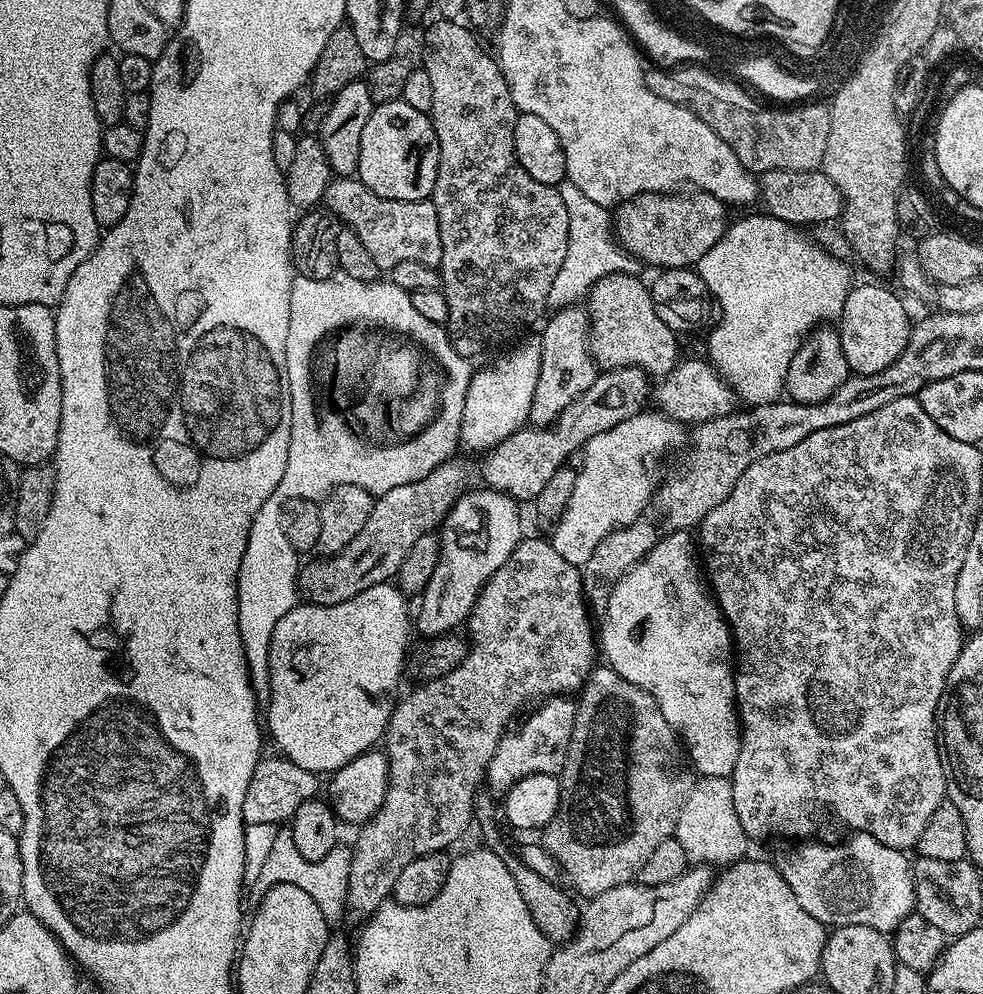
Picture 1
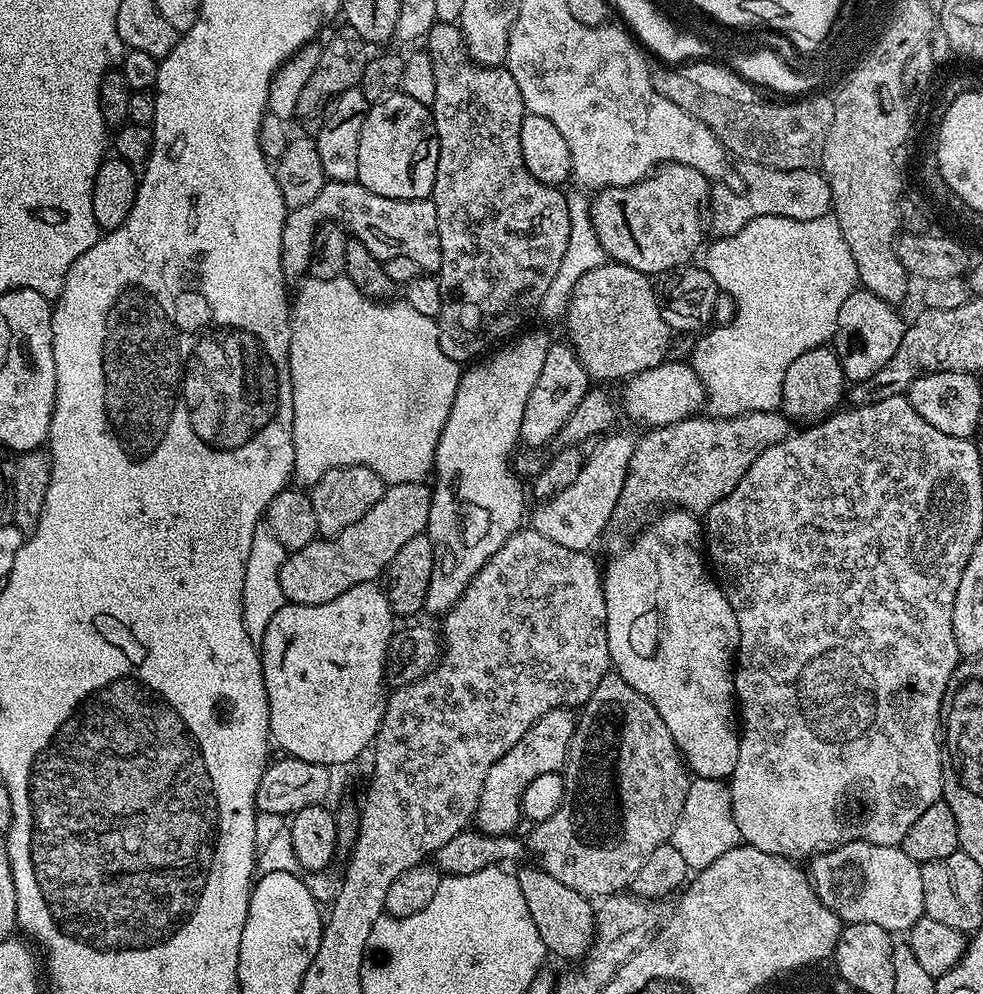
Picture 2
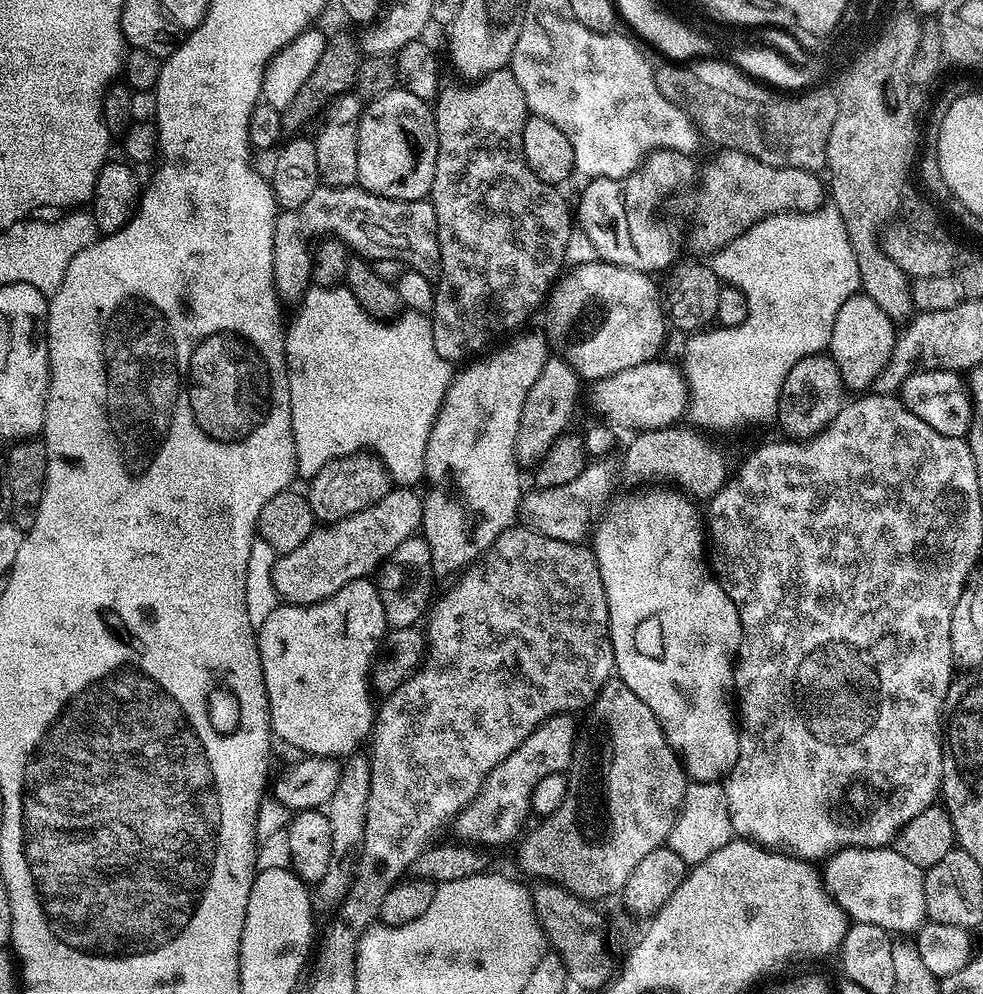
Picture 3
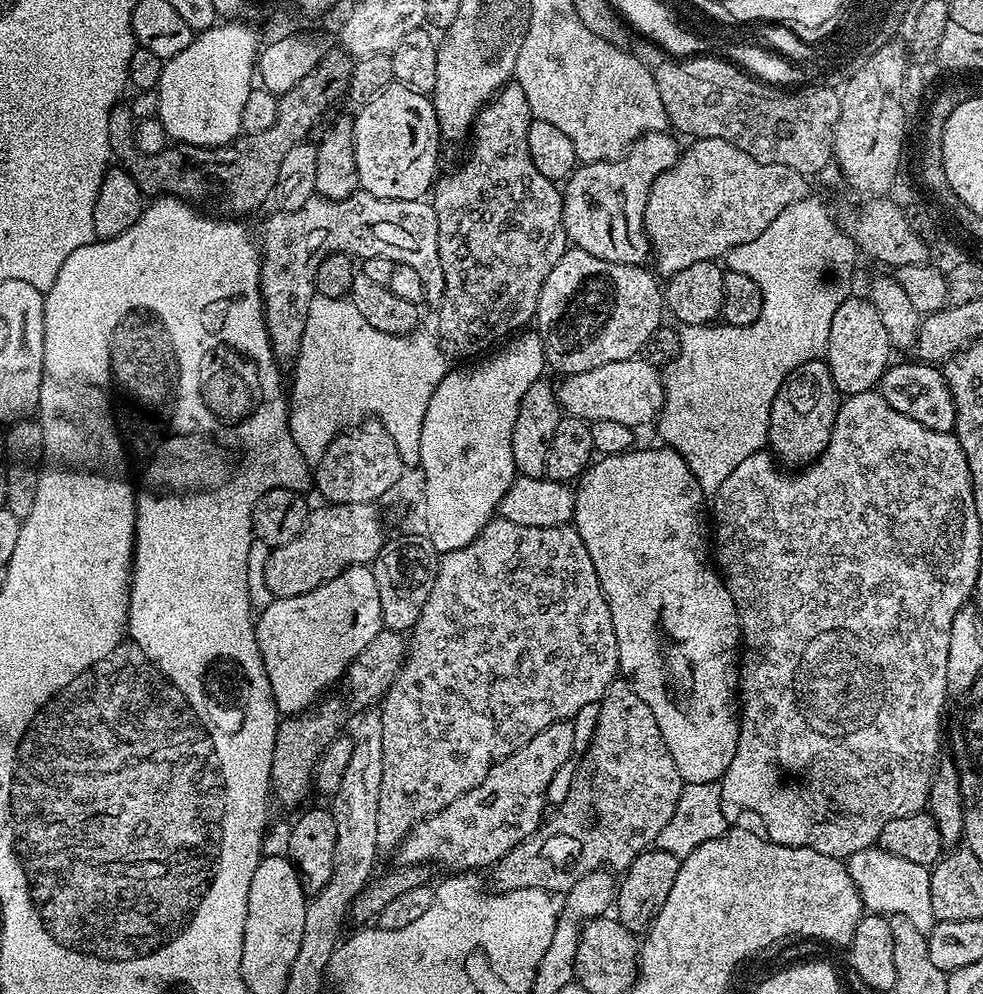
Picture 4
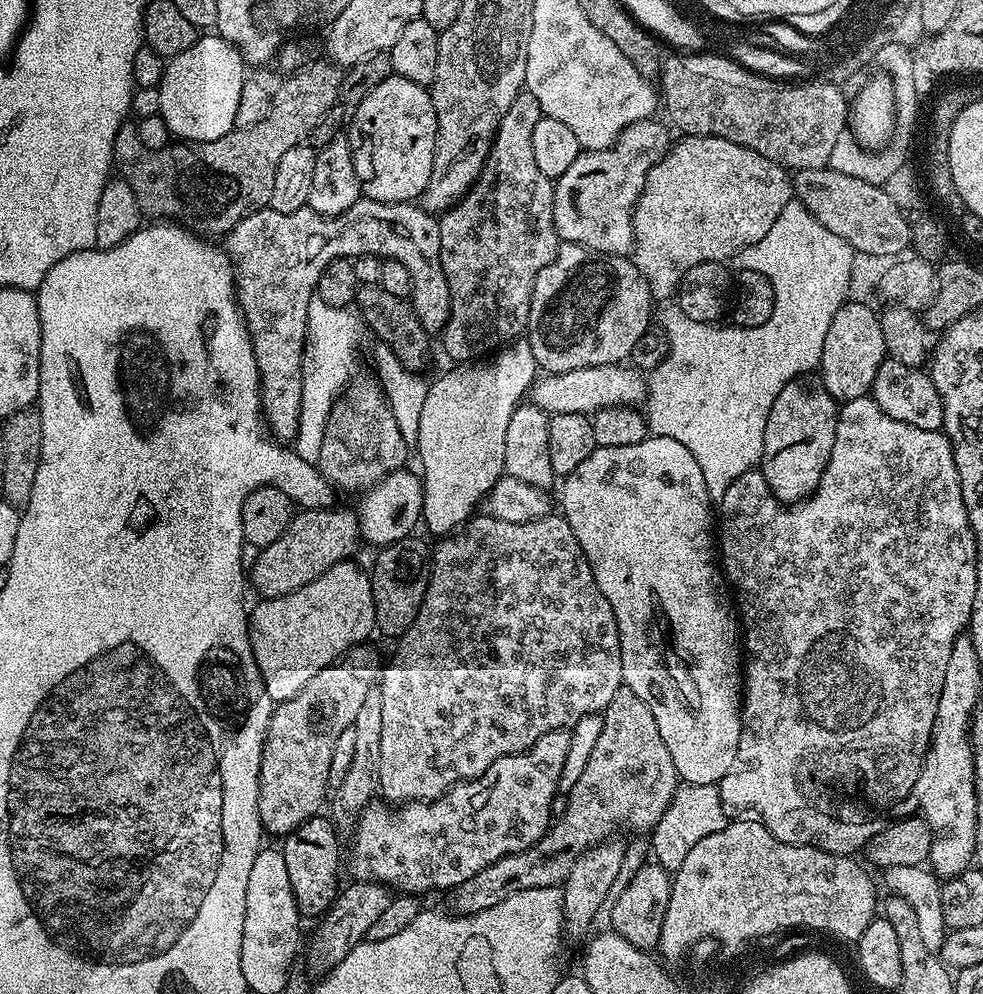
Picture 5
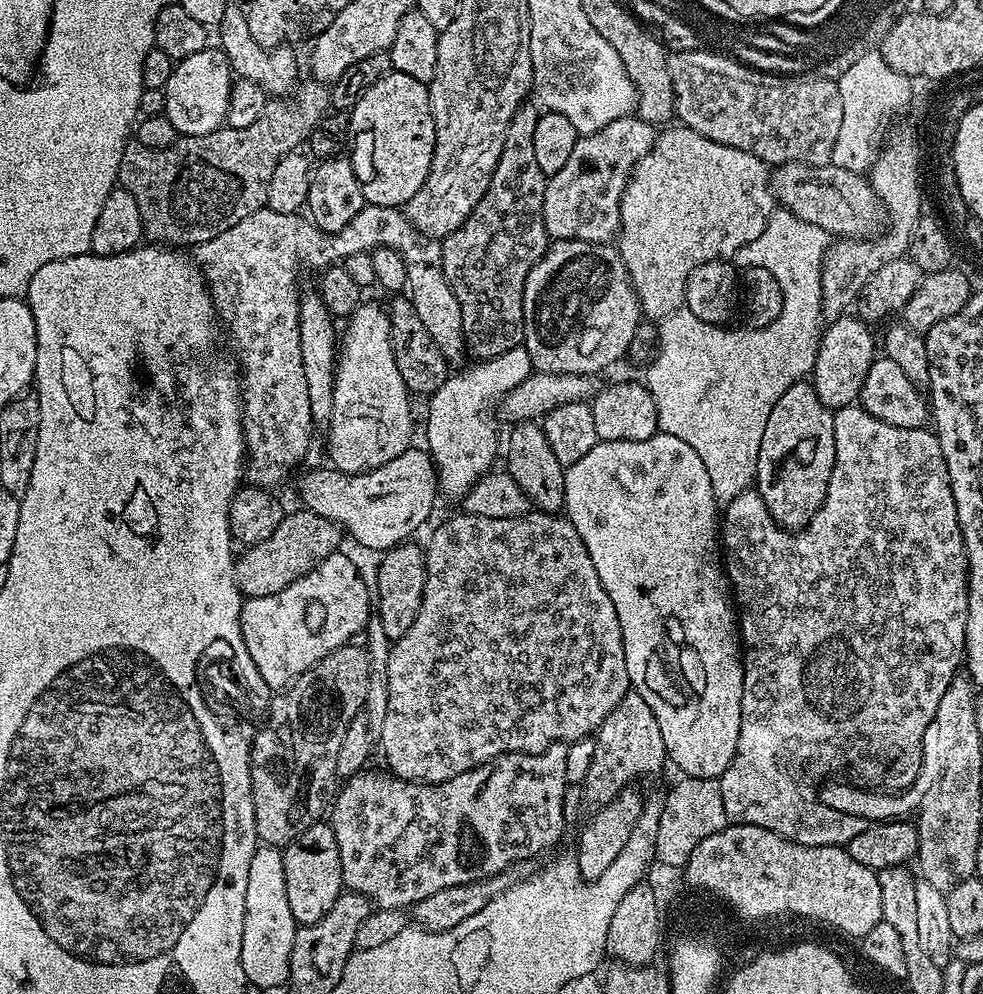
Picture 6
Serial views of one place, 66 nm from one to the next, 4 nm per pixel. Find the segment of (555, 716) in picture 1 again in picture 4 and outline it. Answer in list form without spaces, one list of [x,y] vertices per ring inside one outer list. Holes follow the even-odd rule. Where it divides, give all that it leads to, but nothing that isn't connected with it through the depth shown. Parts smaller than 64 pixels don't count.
[[[571,720],[554,722],[554,726],[546,726],[546,730],[542,730],[542,734],[534,734],[534,738],[530,738],[530,742],[522,746],[522,750],[499,760],[486,774],[486,778],[482,778],[482,782],[474,786],[474,790],[454,798],[450,806],[432,813],[425,820],[418,821],[408,831],[408,837],[398,845],[399,863],[425,866],[437,864],[440,868],[449,868],[447,871],[452,874],[468,874],[473,870],[480,870],[476,868],[491,869],[507,852],[514,850],[514,846],[518,846],[526,838],[530,838],[530,834],[540,829],[542,817],[545,815],[550,778],[554,778],[560,767],[567,760],[573,759],[573,756],[574,726]]]

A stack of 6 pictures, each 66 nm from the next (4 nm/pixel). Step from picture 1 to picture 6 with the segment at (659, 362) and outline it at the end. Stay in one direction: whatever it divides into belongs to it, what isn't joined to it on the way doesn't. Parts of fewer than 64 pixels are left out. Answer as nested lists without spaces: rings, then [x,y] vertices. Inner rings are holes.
[[[552,240],[542,254],[542,258],[538,258],[536,265],[528,271],[526,286],[524,287],[524,342],[522,346],[530,354],[530,362],[537,372],[595,377],[596,372],[610,367],[611,364],[618,363],[627,354],[628,347],[631,346],[632,339],[635,338],[636,331],[640,328],[640,320],[642,321],[642,313],[636,291],[632,289],[632,284],[628,281],[628,271],[622,262],[619,251],[611,243],[595,244],[581,240]]]

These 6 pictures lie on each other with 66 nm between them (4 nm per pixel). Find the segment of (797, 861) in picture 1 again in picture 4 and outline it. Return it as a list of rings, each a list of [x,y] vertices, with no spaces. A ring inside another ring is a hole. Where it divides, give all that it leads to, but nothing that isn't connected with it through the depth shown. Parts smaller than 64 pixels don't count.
[[[869,846],[858,854],[847,857],[848,873],[858,890],[865,909],[872,910],[876,904],[876,896],[884,896],[884,904],[894,916],[905,916],[918,930],[926,934],[931,932],[936,923],[934,906],[930,906],[931,871],[918,862],[909,862],[907,858],[898,858],[879,846]]]

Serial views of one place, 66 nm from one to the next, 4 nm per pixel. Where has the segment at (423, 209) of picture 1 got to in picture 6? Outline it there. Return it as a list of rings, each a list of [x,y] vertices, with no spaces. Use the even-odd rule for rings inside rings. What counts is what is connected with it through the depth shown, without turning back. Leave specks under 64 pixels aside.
[[[368,204],[357,216],[355,216],[349,224],[341,232],[323,232],[321,228],[316,227],[311,219],[305,218],[303,215],[291,212],[290,214],[278,214],[274,210],[270,210],[267,206],[259,208],[254,214],[250,214],[250,218],[242,218],[242,222],[238,222],[238,226],[230,226],[230,230],[222,230],[222,234],[218,234],[218,238],[210,238],[210,242],[202,242],[195,245],[191,249],[190,256],[198,265],[208,286],[209,292],[212,293],[212,307],[215,308],[219,323],[222,325],[223,331],[232,339],[232,344],[236,347],[234,351],[235,359],[238,361],[238,372],[240,381],[240,403],[242,405],[242,419],[244,421],[244,442],[246,445],[246,480],[249,485],[257,488],[275,489],[275,484],[280,484],[288,476],[288,471],[295,464],[304,464],[308,455],[309,448],[313,445],[312,428],[314,429],[314,421],[312,411],[310,410],[310,390],[306,386],[306,373],[302,370],[302,342],[300,341],[300,293],[302,285],[300,280],[300,263],[308,260],[308,264],[315,270],[323,270],[333,263],[332,260],[343,257],[346,250],[355,250],[357,252],[372,252],[377,248],[393,248],[396,252],[403,256],[406,262],[406,278],[408,279],[406,288],[410,293],[412,305],[418,308],[418,319],[422,321],[422,326],[426,326],[430,338],[434,338],[434,342],[442,350],[444,359],[449,365],[460,366],[465,363],[464,352],[466,356],[466,341],[464,338],[464,327],[462,326],[462,310],[458,298],[454,298],[454,290],[450,290],[450,282],[446,282],[446,270],[442,266],[442,244],[439,239],[421,236],[420,232],[414,225],[408,221],[408,217],[404,215],[400,208],[387,208],[386,206],[378,206],[377,204]]]

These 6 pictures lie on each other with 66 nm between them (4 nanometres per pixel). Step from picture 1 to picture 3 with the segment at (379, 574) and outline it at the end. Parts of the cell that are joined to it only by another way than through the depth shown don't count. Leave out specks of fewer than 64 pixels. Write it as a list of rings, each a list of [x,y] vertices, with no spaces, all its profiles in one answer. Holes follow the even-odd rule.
[[[396,486],[366,510],[313,527],[298,550],[277,555],[272,571],[277,597],[289,604],[317,604],[319,600],[333,596],[350,581],[371,577],[384,559],[406,542],[406,538],[421,531],[423,522],[421,493],[408,486]]]

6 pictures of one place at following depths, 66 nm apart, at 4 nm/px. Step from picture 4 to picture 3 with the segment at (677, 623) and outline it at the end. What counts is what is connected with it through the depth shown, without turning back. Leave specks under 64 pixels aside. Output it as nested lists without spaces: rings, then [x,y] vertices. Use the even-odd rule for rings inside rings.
[[[675,487],[672,488],[652,488],[649,492],[636,492],[633,496],[624,496],[621,500],[614,501],[609,506],[608,513],[600,521],[598,521],[599,519],[595,521],[590,532],[590,547],[596,556],[602,586],[606,590],[608,629],[616,663],[615,675],[622,682],[626,682],[626,686],[630,686],[630,690],[634,690],[634,694],[638,694],[638,698],[642,698],[642,702],[646,702],[646,706],[650,706],[650,710],[654,710],[654,714],[660,720],[662,730],[666,734],[666,742],[670,742],[670,746],[676,751],[681,764],[684,765],[685,773],[692,780],[720,782],[732,771],[734,762],[738,762],[740,729],[738,712],[734,707],[734,689],[736,686],[736,658],[744,631],[738,610],[734,606],[734,602],[730,602],[730,594],[726,594],[726,590],[722,590],[722,586],[716,580],[710,567],[710,560],[706,555],[706,520],[701,509],[700,512],[696,509],[697,501],[691,495],[685,494]]]

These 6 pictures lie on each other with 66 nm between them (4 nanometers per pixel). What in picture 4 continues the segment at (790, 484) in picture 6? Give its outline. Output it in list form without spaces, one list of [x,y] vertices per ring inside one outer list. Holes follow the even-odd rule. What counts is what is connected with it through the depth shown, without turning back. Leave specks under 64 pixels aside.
[[[827,359],[811,360],[798,366],[788,375],[786,382],[782,382],[770,406],[768,444],[771,451],[781,461],[784,459],[788,466],[811,464],[824,453],[830,442],[841,403],[842,397],[834,386],[834,378],[830,378]]]

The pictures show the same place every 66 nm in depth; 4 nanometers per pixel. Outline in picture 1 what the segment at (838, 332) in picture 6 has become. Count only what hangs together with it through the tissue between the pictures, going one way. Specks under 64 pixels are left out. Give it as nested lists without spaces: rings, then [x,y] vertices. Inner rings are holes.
[[[857,283],[848,291],[846,306],[842,306],[838,321],[842,354],[846,354],[849,373],[869,376],[886,370],[886,366],[906,350],[913,327],[909,309],[906,306],[904,309],[903,302],[890,289],[880,284]]]

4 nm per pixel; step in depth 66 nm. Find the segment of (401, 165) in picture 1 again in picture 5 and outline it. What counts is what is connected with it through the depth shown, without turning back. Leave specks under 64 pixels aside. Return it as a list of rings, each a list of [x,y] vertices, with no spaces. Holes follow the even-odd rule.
[[[393,74],[378,82],[353,112],[346,135],[352,141],[361,193],[367,199],[387,204],[419,201],[430,182],[436,149],[436,111],[431,91]]]

